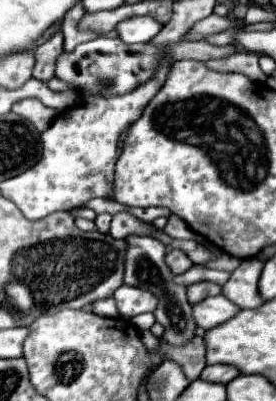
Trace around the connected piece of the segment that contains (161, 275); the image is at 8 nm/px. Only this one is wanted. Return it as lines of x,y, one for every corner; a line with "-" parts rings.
129,236
127,244
129,248
127,248
127,260
125,260
125,284
149,290
153,296
157,296
159,304
153,314
157,322
165,326
163,338
167,342
173,342
173,344
187,342
189,338
193,338
193,330
195,330
195,322
191,316
191,304
187,300
185,286
175,284
173,274
165,262
165,256
167,256
165,244
157,242
157,238
153,236

